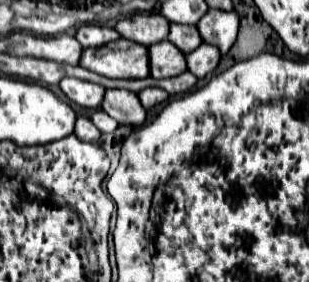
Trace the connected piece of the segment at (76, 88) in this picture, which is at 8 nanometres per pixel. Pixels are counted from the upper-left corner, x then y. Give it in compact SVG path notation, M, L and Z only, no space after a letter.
M63 78L59 86L71 102L75 102L83 108L93 108L93 110L101 106L103 94L107 92L105 86L91 84L91 82L85 82L85 80L77 80L77 78Z

